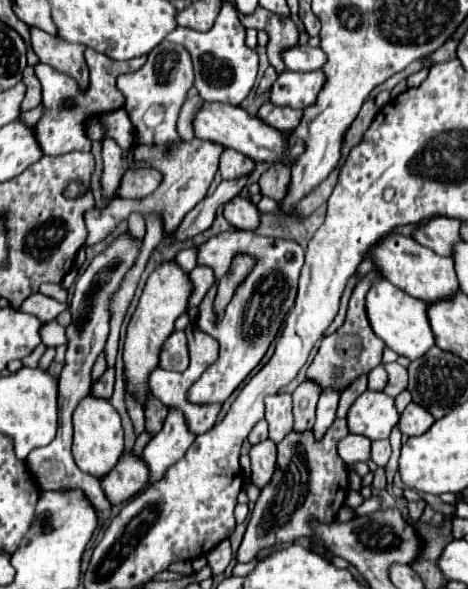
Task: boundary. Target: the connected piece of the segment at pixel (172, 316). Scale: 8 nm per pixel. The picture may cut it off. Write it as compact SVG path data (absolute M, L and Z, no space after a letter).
M165 261L155 267L155 271L149 275L147 285L143 289L143 295L139 299L139 305L129 321L127 327L127 339L123 349L123 361L125 361L125 375L129 379L127 391L133 391L139 395L139 401L145 403L145 391L147 391L147 377L149 369L155 369L159 363L159 351L163 341L171 335L175 319L187 311L189 297L193 293L193 281L187 271L181 269L181 265L173 261Z

